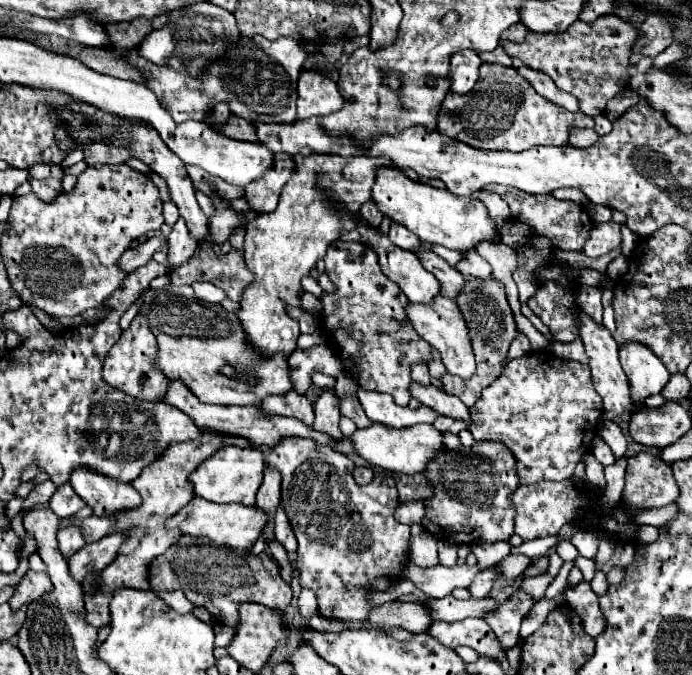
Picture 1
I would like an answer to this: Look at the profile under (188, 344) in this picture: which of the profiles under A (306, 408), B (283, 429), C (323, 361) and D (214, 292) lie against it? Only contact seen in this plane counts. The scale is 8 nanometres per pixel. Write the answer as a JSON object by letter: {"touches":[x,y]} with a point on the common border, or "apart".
{"A":{"touches":[276,394]},"B":{"touches":[207,402]},"C":{"touches":[290,372]},"D":{"touches":[201,298]}}

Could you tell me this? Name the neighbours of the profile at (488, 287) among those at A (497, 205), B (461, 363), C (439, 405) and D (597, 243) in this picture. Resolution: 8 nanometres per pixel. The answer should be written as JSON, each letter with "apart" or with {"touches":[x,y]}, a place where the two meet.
{"A":"apart","B":{"touches":[470,344]},"C":{"touches":[456,397]},"D":"apart"}

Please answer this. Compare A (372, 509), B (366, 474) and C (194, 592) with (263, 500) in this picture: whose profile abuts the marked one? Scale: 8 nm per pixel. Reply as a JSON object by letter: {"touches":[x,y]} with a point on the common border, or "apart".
{"A":{"touches":[280,482]},"B":"apart","C":"apart"}

